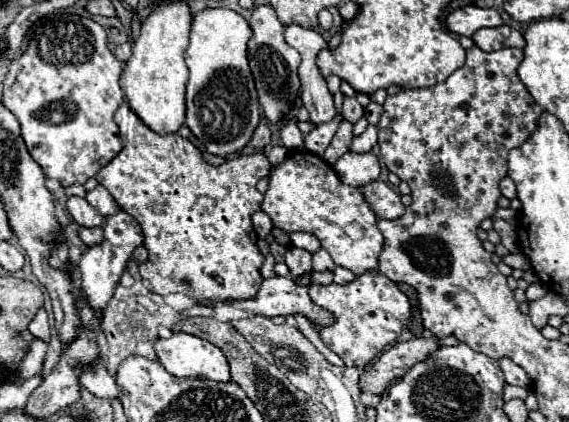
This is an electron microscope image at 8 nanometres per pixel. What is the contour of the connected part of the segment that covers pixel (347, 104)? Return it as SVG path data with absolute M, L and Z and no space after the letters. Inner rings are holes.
M345 98L343 102L343 118L351 124L355 124L359 118L363 118L363 106L355 98Z

